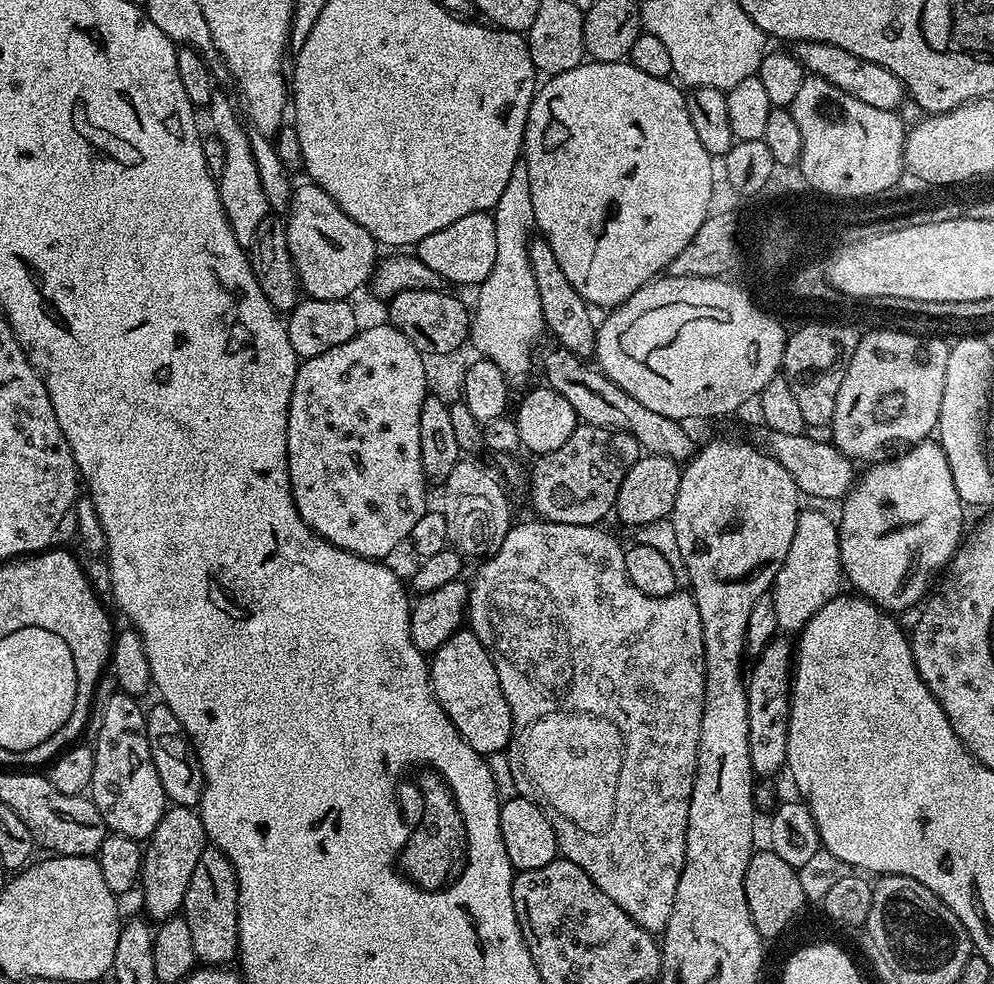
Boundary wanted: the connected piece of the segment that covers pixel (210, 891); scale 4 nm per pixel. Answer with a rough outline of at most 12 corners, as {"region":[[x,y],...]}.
{"region":[[204,849],[182,915],[204,966],[238,953],[232,863]]}

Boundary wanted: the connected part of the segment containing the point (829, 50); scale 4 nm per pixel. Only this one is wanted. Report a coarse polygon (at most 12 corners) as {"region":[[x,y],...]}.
{"region":[[802,40],[794,55],[866,106],[896,112],[904,81],[840,46]]}

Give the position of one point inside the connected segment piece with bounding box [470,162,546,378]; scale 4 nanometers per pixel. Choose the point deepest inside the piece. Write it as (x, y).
(508, 322)

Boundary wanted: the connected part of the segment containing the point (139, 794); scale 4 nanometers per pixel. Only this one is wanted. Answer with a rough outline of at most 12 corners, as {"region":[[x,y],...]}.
{"region":[[119,690],[96,732],[90,799],[144,842],[166,811],[141,701]]}

